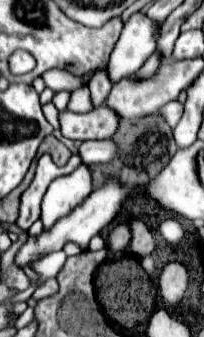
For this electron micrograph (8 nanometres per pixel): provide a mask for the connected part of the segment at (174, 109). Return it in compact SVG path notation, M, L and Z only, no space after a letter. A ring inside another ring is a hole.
M173 100L173 102L165 104L165 106L161 108L161 112L163 112L165 120L169 122L169 126L171 126L171 128L175 128L175 126L177 126L177 122L179 122L179 118L183 116L183 104L181 104L179 100Z

